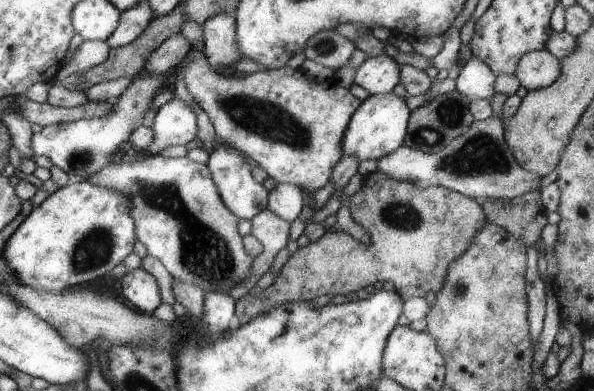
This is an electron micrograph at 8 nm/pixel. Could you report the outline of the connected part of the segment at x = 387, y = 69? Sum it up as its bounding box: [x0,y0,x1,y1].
[354,56,401,95]

